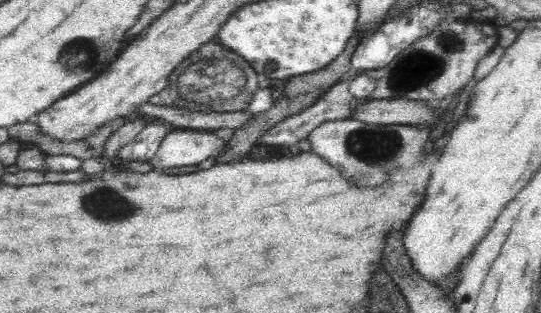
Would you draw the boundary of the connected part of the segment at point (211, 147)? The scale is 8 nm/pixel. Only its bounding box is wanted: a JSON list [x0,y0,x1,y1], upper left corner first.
[149,130,224,172]

